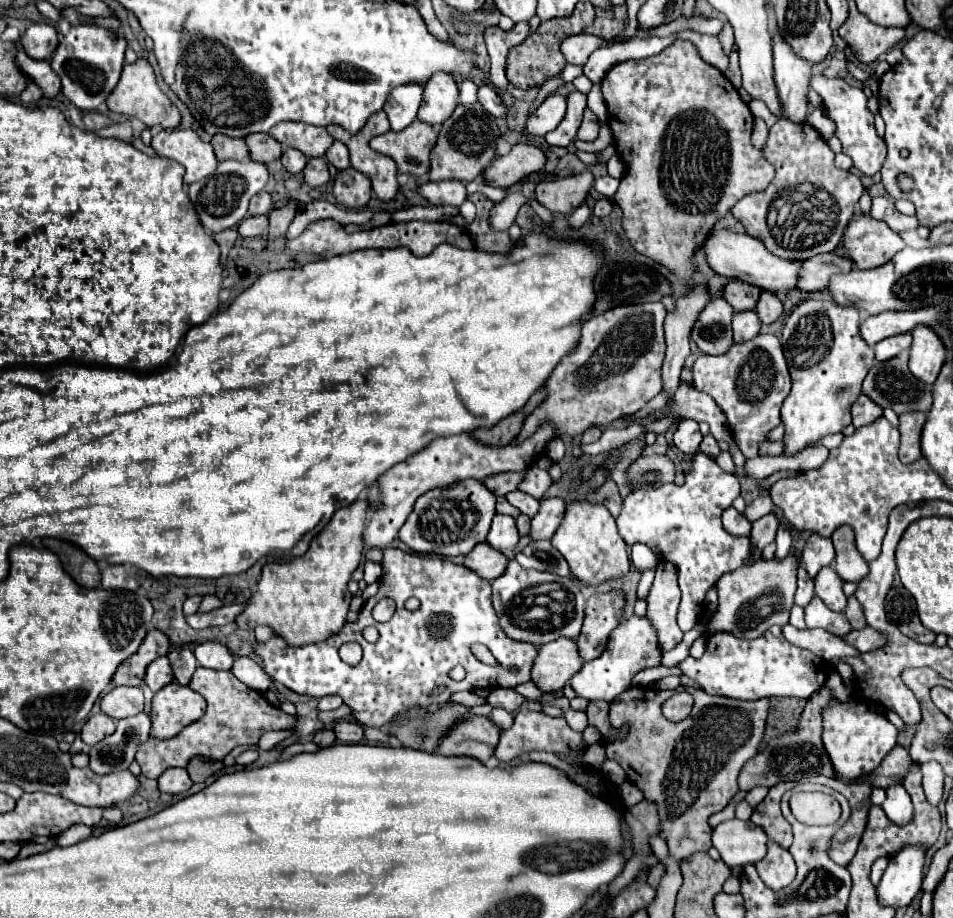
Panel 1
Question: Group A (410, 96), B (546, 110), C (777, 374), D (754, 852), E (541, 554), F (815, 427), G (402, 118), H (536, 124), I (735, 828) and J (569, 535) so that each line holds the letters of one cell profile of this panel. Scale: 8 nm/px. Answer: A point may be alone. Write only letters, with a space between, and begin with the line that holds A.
A G
B H
C
D I
E
F
J

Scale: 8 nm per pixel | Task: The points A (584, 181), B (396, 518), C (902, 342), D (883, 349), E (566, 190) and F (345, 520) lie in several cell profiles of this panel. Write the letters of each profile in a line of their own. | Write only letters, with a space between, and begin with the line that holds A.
A E
B
C D
F

